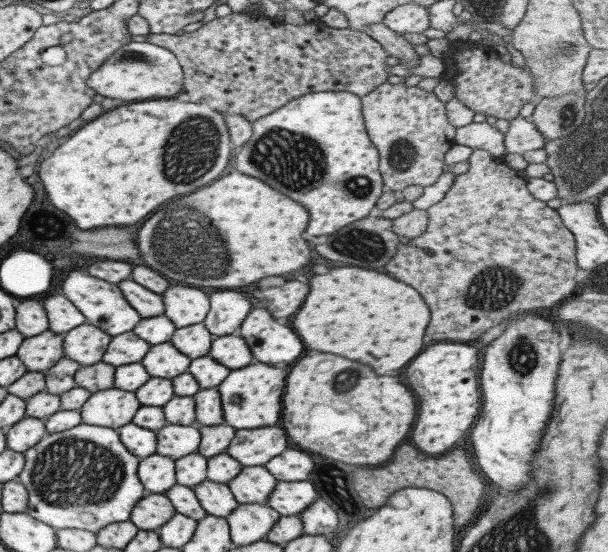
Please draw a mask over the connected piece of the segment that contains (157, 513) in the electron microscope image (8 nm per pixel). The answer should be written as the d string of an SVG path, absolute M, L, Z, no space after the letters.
M146 492L132 510L130 521L140 530L157 531L170 521L177 511L173 503L162 493Z

